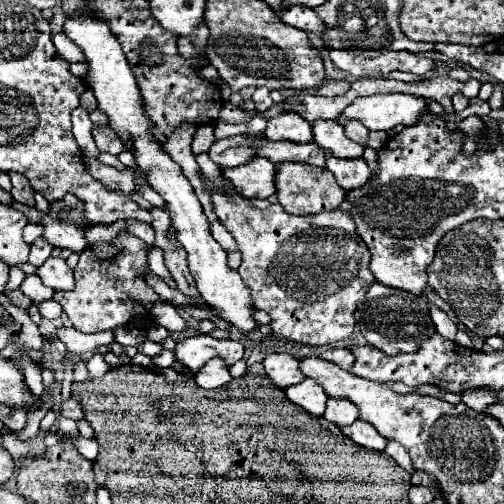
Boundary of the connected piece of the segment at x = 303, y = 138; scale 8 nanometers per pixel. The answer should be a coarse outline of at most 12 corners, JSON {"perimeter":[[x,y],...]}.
{"perimeter":[[289,111],[269,119],[271,141],[309,143],[311,125]]}

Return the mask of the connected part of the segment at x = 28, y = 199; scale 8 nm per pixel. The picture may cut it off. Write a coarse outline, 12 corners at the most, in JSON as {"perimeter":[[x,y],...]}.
{"perimeter":[[9,173],[13,199],[35,205],[33,187],[21,173]]}

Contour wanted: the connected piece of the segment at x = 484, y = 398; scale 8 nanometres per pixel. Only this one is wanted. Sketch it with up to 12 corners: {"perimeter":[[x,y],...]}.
{"perimeter":[[488,391],[461,393],[462,402],[478,413],[498,403]]}

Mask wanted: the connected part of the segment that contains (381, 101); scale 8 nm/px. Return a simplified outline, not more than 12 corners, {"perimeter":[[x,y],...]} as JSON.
{"perimeter":[[415,95],[357,97],[335,123],[369,131],[415,125],[427,103]]}

